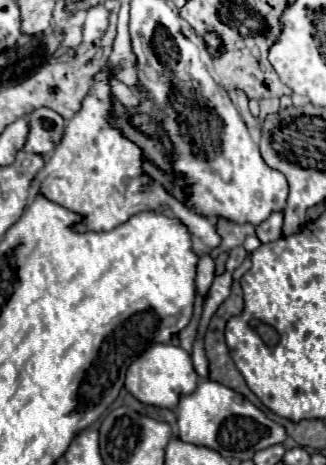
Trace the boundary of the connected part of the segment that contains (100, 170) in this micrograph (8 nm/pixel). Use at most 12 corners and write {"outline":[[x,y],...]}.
{"outline":[[109,66],[37,174],[41,194],[111,230],[165,208],[207,248],[215,222],[143,170],[111,124]]}

